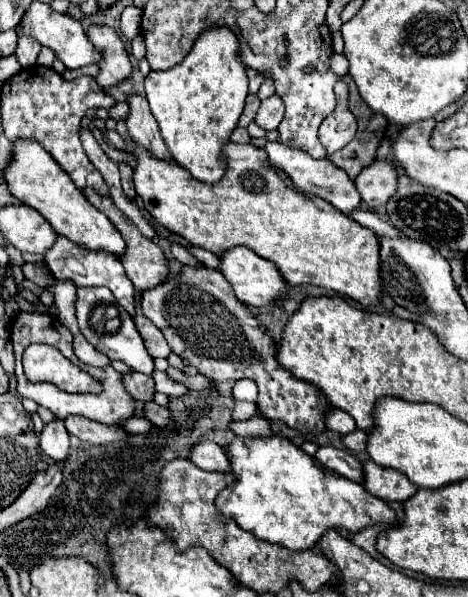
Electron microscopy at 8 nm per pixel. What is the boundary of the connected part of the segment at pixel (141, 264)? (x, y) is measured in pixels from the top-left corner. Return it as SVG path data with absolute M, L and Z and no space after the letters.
M85 188L83 194L85 194L85 198L87 198L97 210L101 210L101 212L113 222L113 226L115 226L115 228L119 230L119 234L123 236L123 240L125 240L125 244L127 244L127 250L119 256L119 260L121 260L121 264L125 266L125 272L127 272L129 280L131 280L133 286L135 286L135 292L139 292L139 290L149 290L149 288L155 288L157 284L161 284L161 280L167 276L167 260L165 260L165 254L161 252L161 248L159 248L157 244L153 244L149 238L145 238L145 236L137 230L137 226L133 226L133 222L129 222L129 218L125 218L125 214L121 214L121 210L117 210L117 206L113 204L113 200L111 200L109 196L101 196L101 194L95 192L93 188Z

